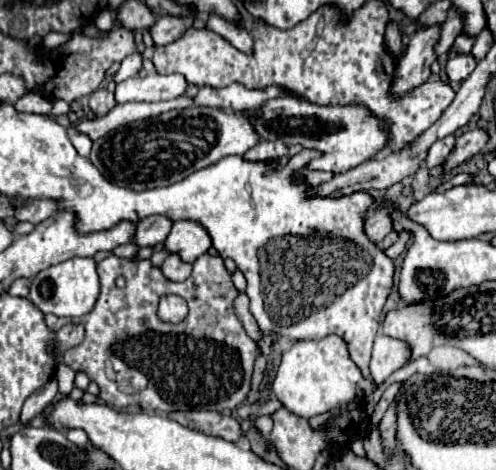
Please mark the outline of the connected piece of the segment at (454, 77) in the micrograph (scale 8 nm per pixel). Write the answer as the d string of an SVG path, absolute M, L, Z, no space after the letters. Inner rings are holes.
M458 54L448 60L446 74L452 82L464 82L472 74L474 66L476 66L476 60L472 58L472 54Z

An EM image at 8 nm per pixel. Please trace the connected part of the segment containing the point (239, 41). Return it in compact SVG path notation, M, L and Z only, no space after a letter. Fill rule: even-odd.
M210 14L210 18L206 20L206 26L208 26L212 32L220 34L222 38L226 38L226 40L228 40L234 48L238 48L240 52L252 54L254 42L252 42L252 36L246 32L246 28L238 28L236 24L232 24L232 22L216 16L216 14Z

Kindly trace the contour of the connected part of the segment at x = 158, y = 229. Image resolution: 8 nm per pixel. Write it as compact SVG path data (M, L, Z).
M148 216L140 220L140 224L136 224L132 242L138 248L146 248L146 246L156 248L166 240L170 228L172 228L172 222L166 216Z

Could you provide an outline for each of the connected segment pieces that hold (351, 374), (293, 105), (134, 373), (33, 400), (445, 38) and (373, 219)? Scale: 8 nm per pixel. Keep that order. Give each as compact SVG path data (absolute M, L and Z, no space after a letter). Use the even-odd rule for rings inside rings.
M326 336L322 340L298 340L282 354L272 390L284 408L302 418L312 418L340 408L346 402L360 402L372 394L374 382L362 378L358 366L350 360L346 342L340 336Z
M284 94L276 100L266 100L260 110L262 118L256 116L256 110L246 110L244 114L262 140L282 140L286 146L300 144L322 152L320 158L308 162L306 170L328 170L342 174L376 156L386 144L386 132L380 128L378 118L362 106L316 106L298 96Z
M110 254L96 266L100 276L100 298L88 316L80 316L74 322L86 328L82 344L66 352L66 364L76 372L86 372L92 382L100 386L100 400L116 410L140 408L144 412L156 412L168 416L172 412L188 410L226 410L238 408L248 392L254 370L254 360L258 356L258 344L246 334L242 322L236 316L234 300L238 290L224 268L220 256L204 254L194 262L190 278L176 284L162 276L160 268L154 268L150 260L134 262L132 258L118 258ZM124 276L124 288L116 286L116 278ZM164 294L178 294L188 302L188 318L180 324L166 324L156 316L158 300ZM108 362L112 364L114 376L108 376Z
M52 378L48 384L44 384L42 388L38 388L38 390L24 402L20 422L22 422L22 424L28 424L34 416L38 416L38 414L54 400L56 394L58 394L58 384L56 384L56 378Z
M452 14L448 16L448 20L444 22L442 26L442 32L440 32L440 40L436 42L436 56L442 56L442 54L448 54L456 36L462 32L462 20L460 16Z
M376 210L372 216L368 216L364 220L364 234L378 244L380 240L384 240L386 234L392 232L392 220L388 216L388 210Z

